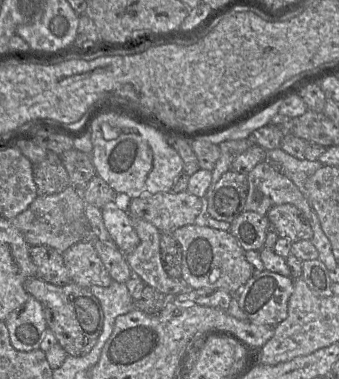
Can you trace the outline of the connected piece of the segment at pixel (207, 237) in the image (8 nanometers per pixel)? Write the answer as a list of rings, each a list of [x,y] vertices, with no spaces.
[[[192,224],[175,229],[172,235],[182,250],[181,279],[192,289],[223,289],[236,294],[254,273],[245,251],[230,231]]]

